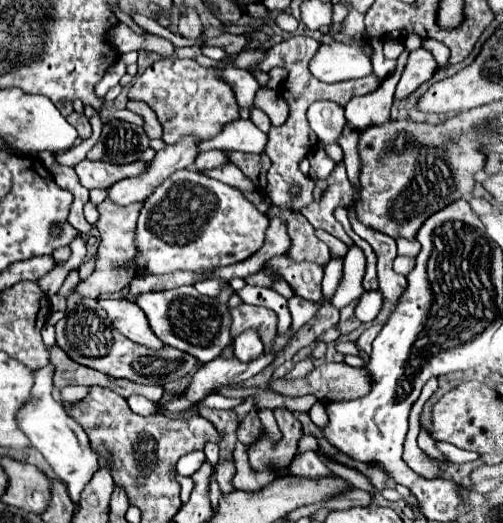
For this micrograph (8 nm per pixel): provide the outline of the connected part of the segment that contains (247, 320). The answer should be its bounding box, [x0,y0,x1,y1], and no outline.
[229,305,277,351]

